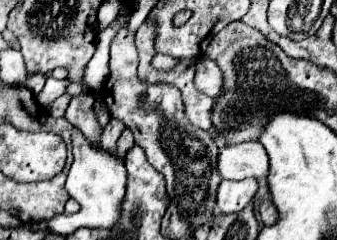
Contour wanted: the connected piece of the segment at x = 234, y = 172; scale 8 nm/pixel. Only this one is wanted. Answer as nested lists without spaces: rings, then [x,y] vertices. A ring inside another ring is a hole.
[[[243,142],[235,146],[223,146],[217,168],[225,180],[243,180],[249,176],[267,178],[269,158],[259,142]]]

